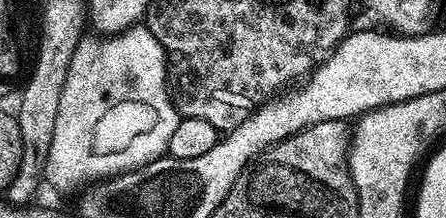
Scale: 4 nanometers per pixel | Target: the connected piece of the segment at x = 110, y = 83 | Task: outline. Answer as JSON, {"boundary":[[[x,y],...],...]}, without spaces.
{"boundary":[[[144,24],[130,27],[122,34],[115,34],[107,37],[99,46],[94,46],[90,51],[79,52],[74,57],[74,62],[67,73],[67,80],[60,92],[59,111],[56,117],[56,128],[52,137],[52,144],[48,150],[45,168],[45,181],[55,186],[58,190],[66,190],[69,186],[74,186],[77,182],[85,180],[98,180],[103,176],[113,176],[123,174],[125,170],[139,170],[141,166],[146,166],[149,162],[155,162],[157,158],[163,157],[168,148],[168,140],[172,140],[172,132],[176,129],[179,120],[179,112],[172,101],[171,91],[168,89],[167,73],[167,52],[162,43],[158,41],[153,30],[148,29]]]}

